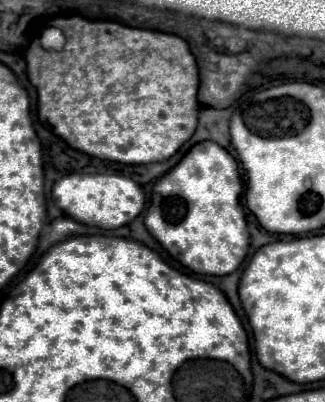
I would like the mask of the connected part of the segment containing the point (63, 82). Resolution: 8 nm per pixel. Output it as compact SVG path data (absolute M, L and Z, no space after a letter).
M58 17L50 25L64 31L68 43L62 51L46 51L32 43L26 53L28 79L38 89L38 117L50 125L70 147L106 161L144 165L170 159L194 133L198 121L198 67L188 43L176 35L134 29L114 21L88 21L82 17Z

